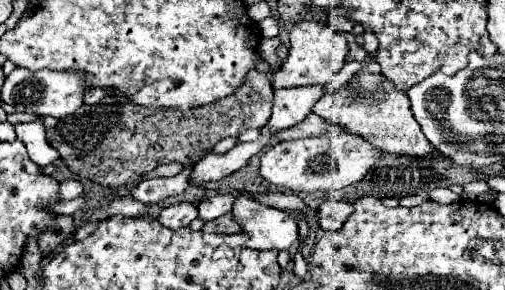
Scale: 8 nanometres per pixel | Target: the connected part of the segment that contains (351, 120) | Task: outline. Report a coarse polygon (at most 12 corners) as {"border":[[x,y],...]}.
{"border":[[359,70],[313,112],[383,152],[435,152],[405,92]]}

